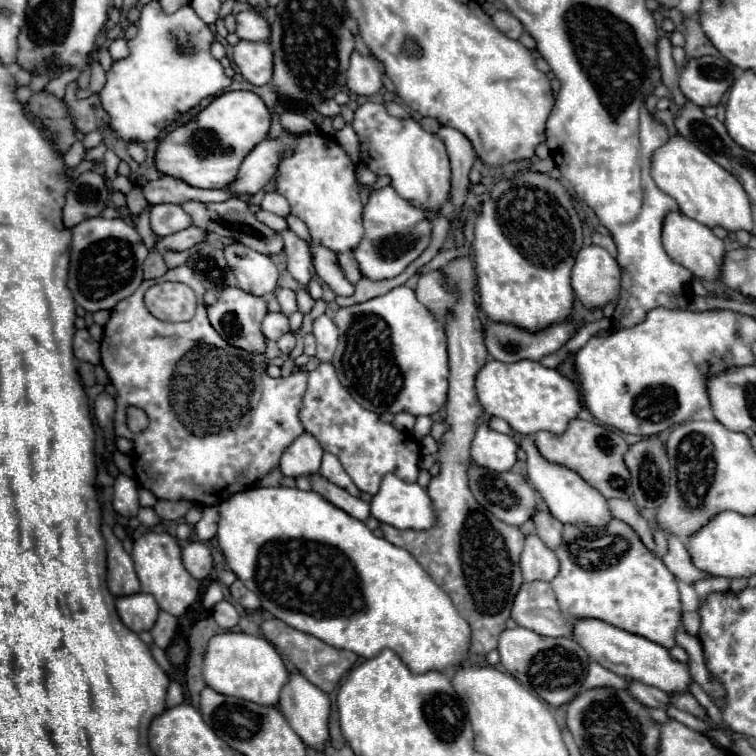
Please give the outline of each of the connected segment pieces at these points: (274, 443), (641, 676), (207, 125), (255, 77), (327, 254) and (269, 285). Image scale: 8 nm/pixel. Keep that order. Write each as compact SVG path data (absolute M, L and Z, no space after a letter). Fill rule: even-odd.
M194 317L192 321L208 325L204 337L196 341L180 337L174 345L168 337L152 337L146 341L134 339L116 347L102 343L102 365L118 393L114 435L134 441L132 465L136 481L158 499L184 499L210 507L230 499L234 493L246 491L246 487L252 487L262 477L270 475L278 467L280 455L304 433L298 409L306 391L308 371L272 379L266 373L266 355L252 355L250 351L240 351L238 347L224 343L224 339L202 317ZM130 405L144 409L150 419L150 425L140 433L132 433L126 425L126 409Z
M582 619L574 623L574 639L584 647L584 651L596 659L600 665L610 669L612 673L636 679L644 685L656 687L668 695L678 695L680 691L690 691L692 685L692 673L686 663L676 661L670 651L650 639L644 639L640 635L632 635L628 631L622 631L610 623L604 623L600 619Z
M226 91L216 97L204 111L200 111L190 123L176 127L156 151L156 167L164 175L182 179L190 187L200 189L224 189L232 179L240 163L270 131L270 111L264 101L252 91Z
M240 41L232 51L232 61L242 77L252 85L268 85L272 79L272 49L270 43Z
M312 243L312 263L316 267L318 277L336 293L336 295L352 295L354 293L354 285L346 279L344 271L338 265L338 257L336 253L332 253L330 249Z
M232 243L224 249L228 267L236 275L238 287L252 295L268 295L278 285L278 267L268 255L248 249L242 243Z

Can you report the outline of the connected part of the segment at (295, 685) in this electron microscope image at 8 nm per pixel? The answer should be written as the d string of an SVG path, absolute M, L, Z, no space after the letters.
M290 675L280 695L280 709L288 719L290 727L300 735L300 739L316 749L324 751L328 735L328 713L330 699L302 675Z

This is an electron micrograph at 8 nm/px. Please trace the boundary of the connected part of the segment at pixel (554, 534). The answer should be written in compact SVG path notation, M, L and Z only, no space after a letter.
M538 509L538 511L534 513L532 521L534 521L534 525L536 525L538 537L540 537L552 551L556 551L556 547L560 547L560 539L564 539L564 537L560 535L562 523L560 523L558 519L554 519L548 511L542 511L542 509Z

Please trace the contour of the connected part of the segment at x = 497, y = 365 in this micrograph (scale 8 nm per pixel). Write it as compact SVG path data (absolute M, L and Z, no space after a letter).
M490 359L476 375L476 391L488 415L504 419L522 435L532 435L538 431L562 435L568 429L568 423L582 411L582 397L576 385L556 369L531 360L502 363Z

